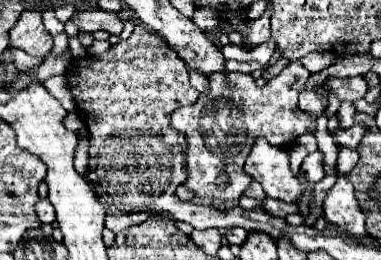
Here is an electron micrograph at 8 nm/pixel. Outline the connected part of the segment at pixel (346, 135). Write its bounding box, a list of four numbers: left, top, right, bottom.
[329,114,365,148]

